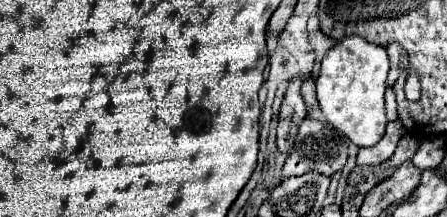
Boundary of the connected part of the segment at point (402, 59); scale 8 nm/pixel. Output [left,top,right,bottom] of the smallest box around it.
[387,43,407,87]

